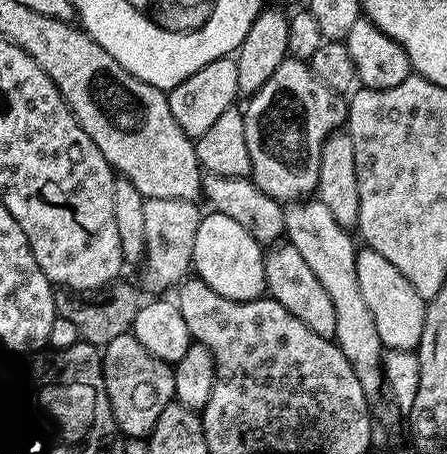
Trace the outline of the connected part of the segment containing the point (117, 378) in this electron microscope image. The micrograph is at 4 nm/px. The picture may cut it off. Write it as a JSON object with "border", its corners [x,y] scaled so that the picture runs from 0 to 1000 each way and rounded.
{"border":[[[300,733],[260,740],[226,773],[228,835],[242,863],[255,932],[282,965],[327,965],[349,943],[358,907],[389,883],[389,808],[358,793],[304,749]]]}

